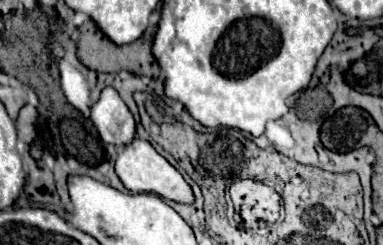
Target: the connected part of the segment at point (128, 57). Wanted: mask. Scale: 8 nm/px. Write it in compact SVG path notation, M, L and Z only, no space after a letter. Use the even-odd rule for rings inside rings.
M88 19L84 25L80 25L80 39L78 39L78 55L80 55L80 61L88 67L88 69L94 69L94 71L106 71L106 73L112 73L112 71L130 71L130 73L136 73L136 75L148 75L152 79L160 77L160 65L156 63L154 55L152 55L152 37L142 37L134 43L128 43L128 45L116 45L112 43L100 29L98 25Z

